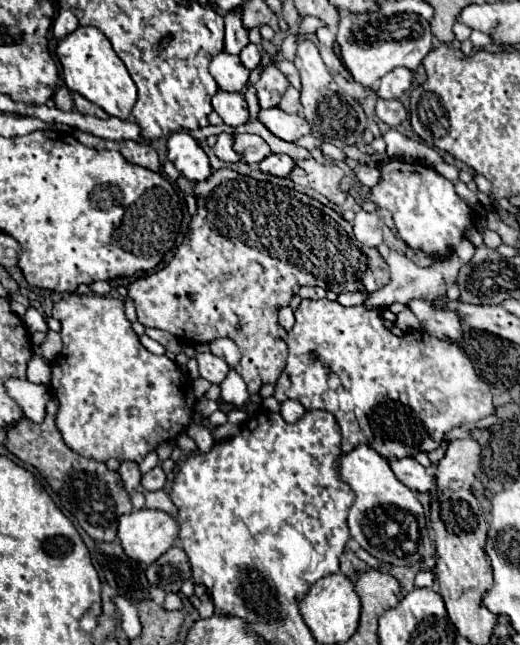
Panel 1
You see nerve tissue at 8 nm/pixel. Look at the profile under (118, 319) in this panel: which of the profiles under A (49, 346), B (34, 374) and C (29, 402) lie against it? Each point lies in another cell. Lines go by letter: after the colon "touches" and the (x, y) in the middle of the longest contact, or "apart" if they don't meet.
A: touches (61, 348)
B: touches (50, 373)
C: touches (50, 390)

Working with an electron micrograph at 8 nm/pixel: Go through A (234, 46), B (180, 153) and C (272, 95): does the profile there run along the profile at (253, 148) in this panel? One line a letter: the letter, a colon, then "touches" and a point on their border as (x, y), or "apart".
A: apart
B: apart
C: apart

